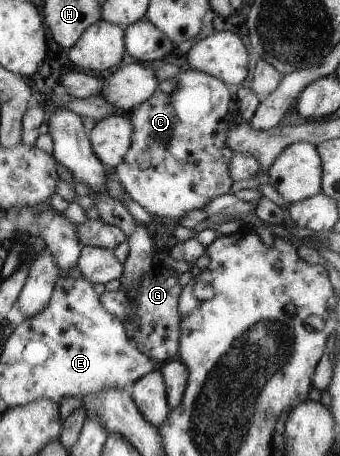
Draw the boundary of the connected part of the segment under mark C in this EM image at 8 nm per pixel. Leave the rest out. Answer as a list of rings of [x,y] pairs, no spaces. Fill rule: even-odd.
[[[181,70],[175,77],[161,81],[158,83],[155,92],[147,100],[135,106],[129,113],[127,113],[130,125],[132,126],[132,133],[130,138],[129,148],[125,151],[121,162],[115,166],[114,173],[116,174],[119,183],[123,190],[129,195],[133,202],[137,203],[143,210],[153,216],[169,219],[179,219],[183,217],[188,211],[195,209],[202,209],[209,203],[222,194],[227,194],[232,185],[231,177],[229,176],[228,164],[231,157],[234,155],[232,150],[226,145],[226,138],[230,125],[226,123],[225,116],[229,111],[229,101],[231,100],[231,91],[229,87],[225,86],[221,81],[216,78],[210,77],[205,73],[198,70]]]

